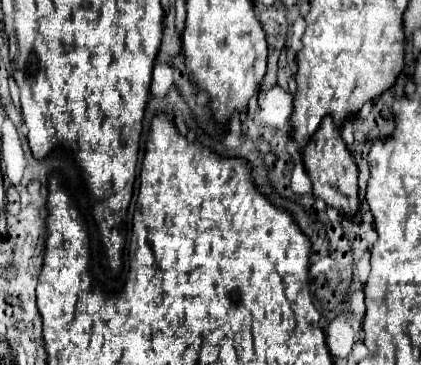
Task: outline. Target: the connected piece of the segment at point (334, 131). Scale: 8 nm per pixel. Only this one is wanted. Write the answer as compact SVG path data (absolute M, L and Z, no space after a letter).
M326 116L322 120L320 128L312 136L312 140L308 142L308 146L302 154L302 160L304 160L306 172L312 180L314 198L322 200L326 206L336 208L344 216L354 216L360 208L360 200L358 200L358 166L354 164L344 140L340 138L338 126L332 122L330 116Z

